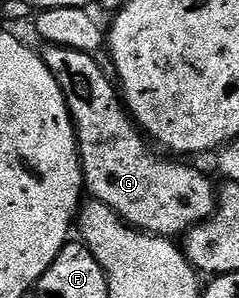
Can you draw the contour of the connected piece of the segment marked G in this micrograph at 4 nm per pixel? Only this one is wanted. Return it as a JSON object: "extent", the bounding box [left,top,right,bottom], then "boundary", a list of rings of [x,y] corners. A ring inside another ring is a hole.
{"extent":[42,44,217,238],"boundary":[[[44,44],[42,48],[43,62],[47,64],[49,71],[53,71],[67,100],[71,122],[75,125],[75,138],[79,144],[79,162],[83,164],[83,184],[86,192],[94,200],[107,206],[112,214],[118,215],[126,224],[142,232],[153,233],[157,237],[182,238],[195,225],[210,219],[217,206],[217,185],[214,185],[201,170],[186,165],[183,162],[186,160],[172,159],[170,156],[158,157],[151,150],[152,142],[135,124],[126,105],[123,104],[116,82],[109,73],[107,78],[106,71],[95,62],[96,58],[92,54],[73,51],[60,45]]]}

